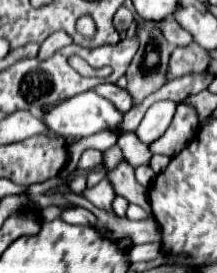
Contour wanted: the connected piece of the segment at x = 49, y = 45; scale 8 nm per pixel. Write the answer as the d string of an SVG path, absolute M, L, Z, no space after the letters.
M55 32L55 34L51 34L43 44L41 44L41 50L39 50L39 58L49 58L49 56L53 56L59 48L63 48L63 46L69 46L73 40L71 40L71 36L67 36L67 32Z

